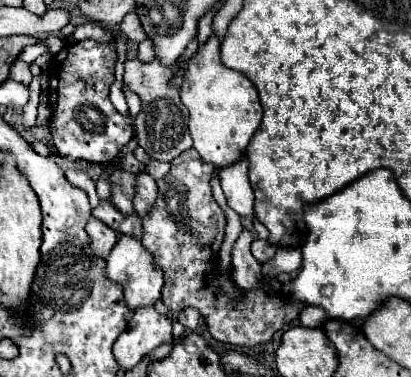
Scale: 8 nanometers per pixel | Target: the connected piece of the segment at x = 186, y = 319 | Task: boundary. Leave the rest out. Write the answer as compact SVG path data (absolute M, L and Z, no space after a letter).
M184 309L184 311L178 315L178 321L180 321L186 329L194 331L194 329L198 327L198 323L200 323L200 313L198 313L196 309Z

